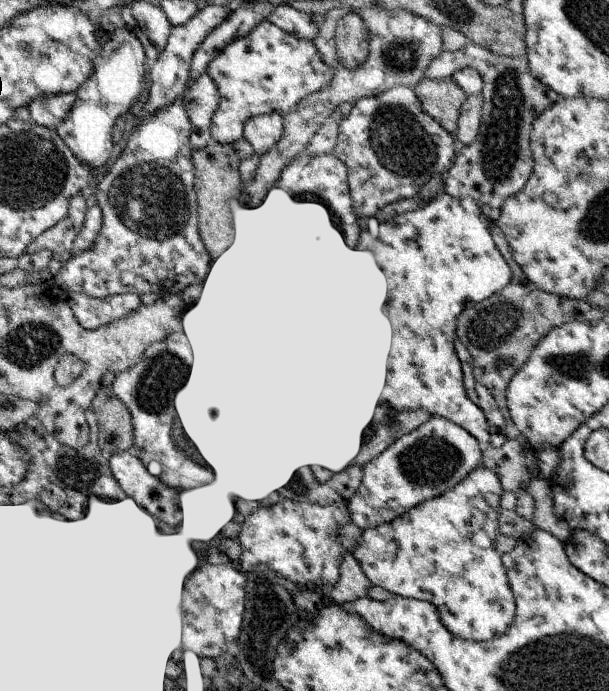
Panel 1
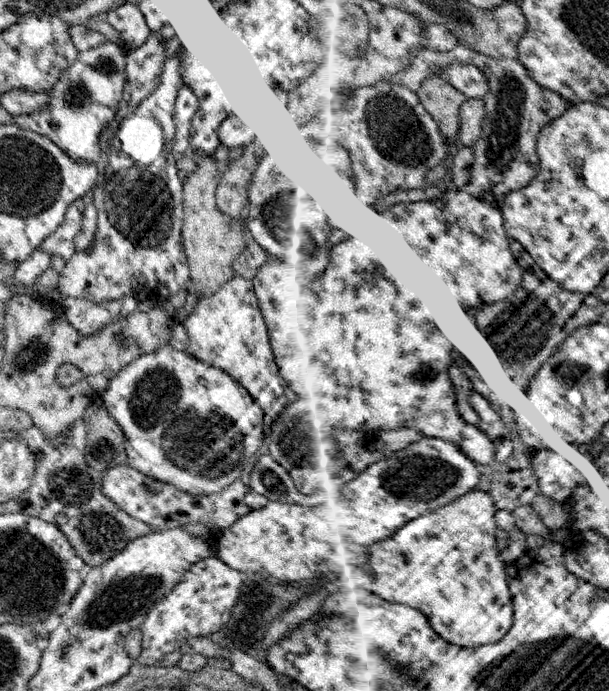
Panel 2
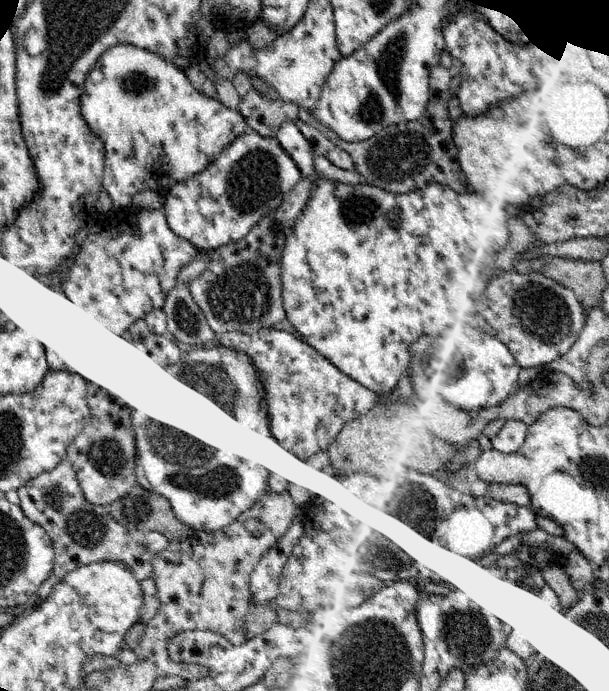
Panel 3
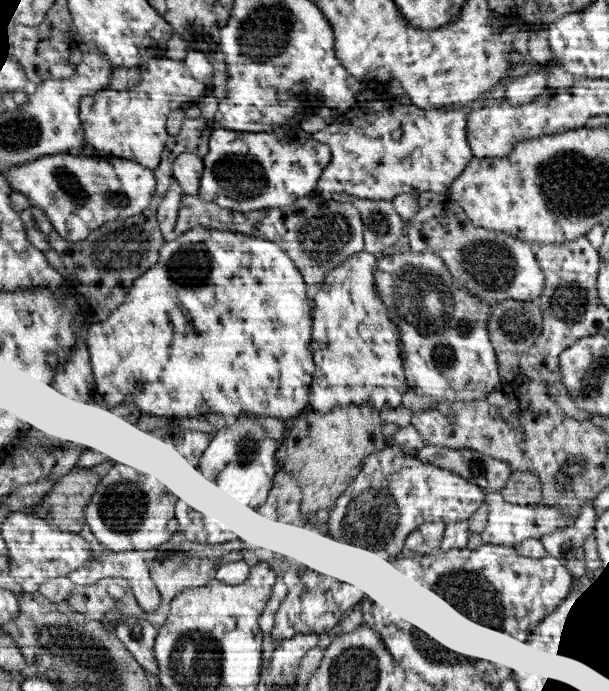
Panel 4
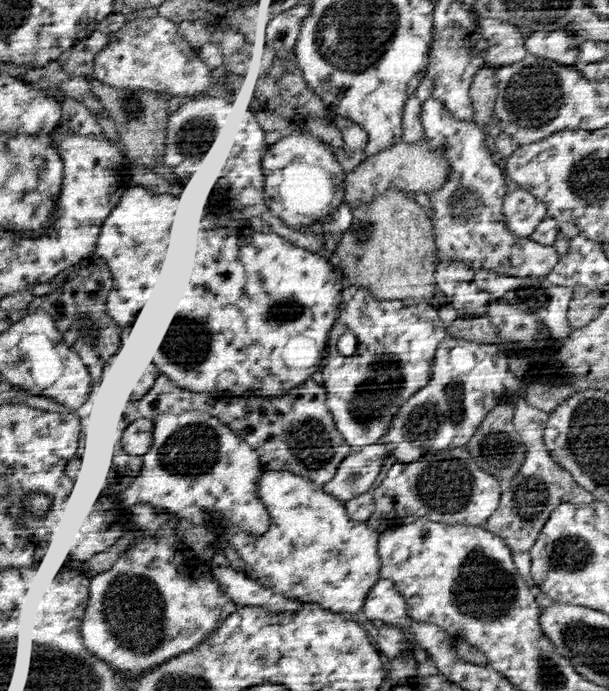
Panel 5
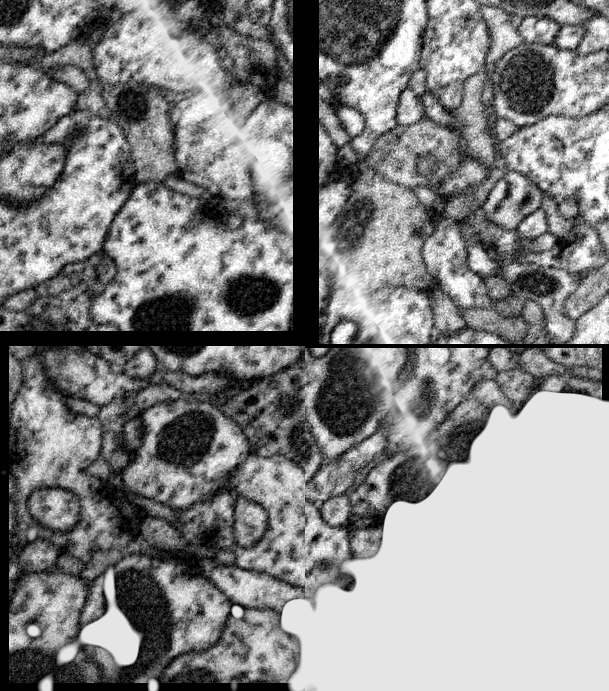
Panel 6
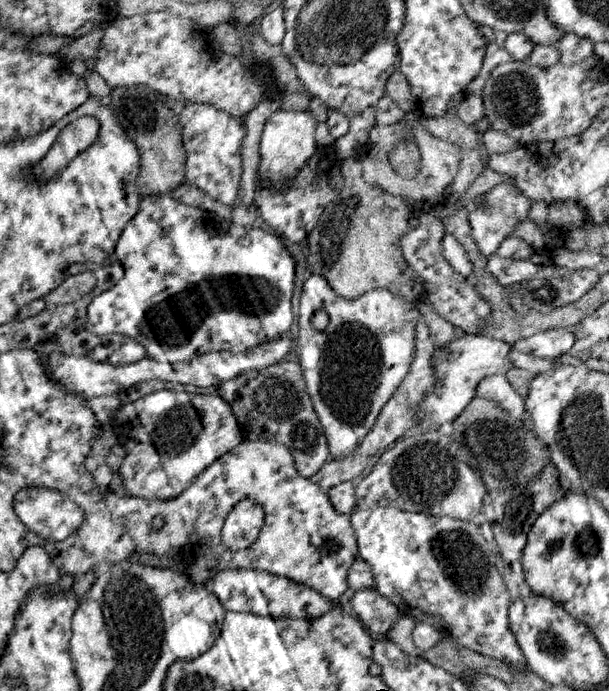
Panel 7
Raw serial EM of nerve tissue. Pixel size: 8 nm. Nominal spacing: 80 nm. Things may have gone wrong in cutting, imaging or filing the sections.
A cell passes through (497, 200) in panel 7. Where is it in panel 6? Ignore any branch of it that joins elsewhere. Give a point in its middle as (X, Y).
(513, 199)

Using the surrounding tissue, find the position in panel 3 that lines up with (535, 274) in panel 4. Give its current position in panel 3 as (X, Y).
(82, 484)

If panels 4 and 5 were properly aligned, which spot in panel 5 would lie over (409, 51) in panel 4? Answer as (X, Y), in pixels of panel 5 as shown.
(275, 649)

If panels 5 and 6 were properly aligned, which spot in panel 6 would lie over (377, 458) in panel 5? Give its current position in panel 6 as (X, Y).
(353, 459)

